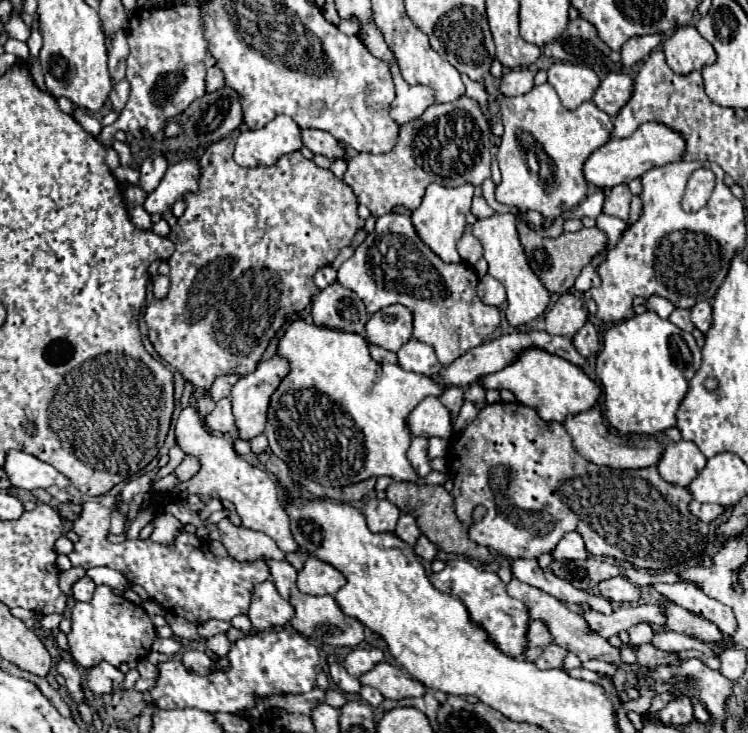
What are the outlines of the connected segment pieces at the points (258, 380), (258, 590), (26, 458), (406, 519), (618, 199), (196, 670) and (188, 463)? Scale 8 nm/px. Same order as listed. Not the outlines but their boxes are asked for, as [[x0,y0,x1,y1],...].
[[231,356,289,440],[249,580,293,630],[3,450,59,490],[395,514,421,544],[603,184,633,220],[183,650,215,676],[173,458,201,482]]

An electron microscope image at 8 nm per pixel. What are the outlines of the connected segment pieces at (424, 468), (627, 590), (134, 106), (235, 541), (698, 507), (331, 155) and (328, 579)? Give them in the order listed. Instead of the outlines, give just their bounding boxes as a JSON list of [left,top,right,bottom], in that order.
[[407,438,433,478],[598,576,639,602],[99,6,207,148],[217,518,285,562],[689,500,723,524],[301,128,345,160],[297,556,345,596]]

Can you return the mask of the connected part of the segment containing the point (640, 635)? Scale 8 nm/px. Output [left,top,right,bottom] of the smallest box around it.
[627,624,653,646]

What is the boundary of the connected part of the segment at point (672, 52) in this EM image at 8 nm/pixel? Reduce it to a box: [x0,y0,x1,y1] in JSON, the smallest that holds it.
[663,26,717,74]

